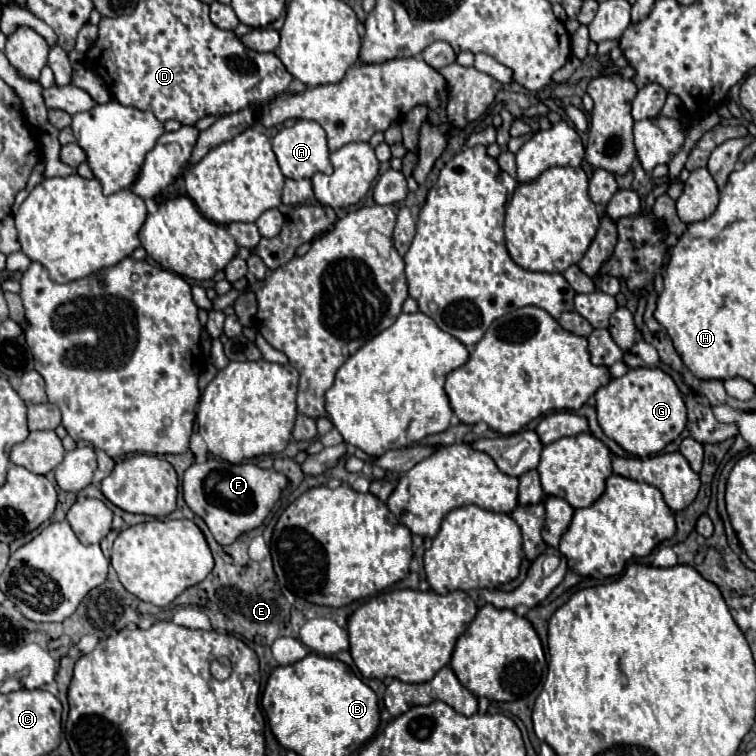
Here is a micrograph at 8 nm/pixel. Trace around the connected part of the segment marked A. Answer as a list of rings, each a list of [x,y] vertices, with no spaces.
[[[298,120],[290,128],[282,128],[274,138],[272,138],[272,148],[276,152],[278,164],[282,168],[282,174],[292,180],[302,180],[302,178],[312,178],[316,172],[332,174],[332,164],[328,160],[328,146],[326,146],[326,132],[320,124],[312,120]]]

